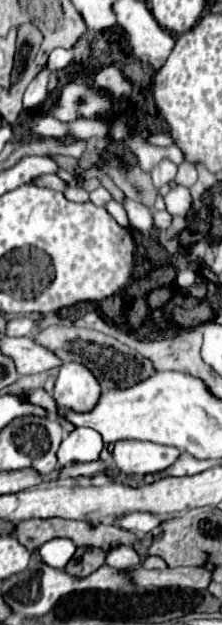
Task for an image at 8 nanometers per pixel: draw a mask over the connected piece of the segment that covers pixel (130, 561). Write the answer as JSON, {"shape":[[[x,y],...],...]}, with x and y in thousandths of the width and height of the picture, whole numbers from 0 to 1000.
{"shape":[[[532,872],[532,875],[495,878],[477,891],[486,891],[477,904],[514,907],[514,910],[568,910],[568,907],[604,907],[631,901],[622,885],[577,872]]]}

